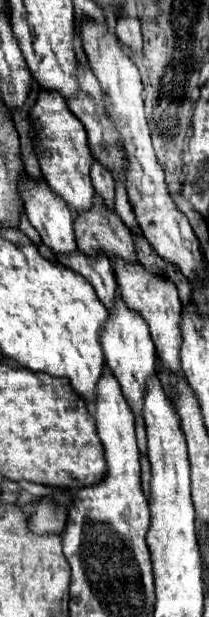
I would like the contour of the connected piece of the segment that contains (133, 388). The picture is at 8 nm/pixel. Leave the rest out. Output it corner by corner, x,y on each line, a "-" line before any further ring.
121,298
115,300
115,306
109,312
109,320
101,334
101,346
105,352
105,362
111,374
117,378
131,412
137,416
143,416
143,398
145,398
147,378
155,374
155,348
149,336
149,328
145,328
145,320
141,320
139,314
131,312

